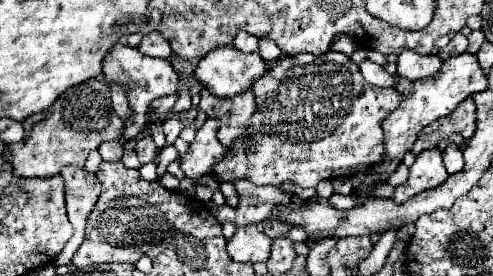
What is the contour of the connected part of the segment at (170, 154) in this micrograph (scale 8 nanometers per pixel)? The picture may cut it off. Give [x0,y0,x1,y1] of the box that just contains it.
[157,147,179,181]

